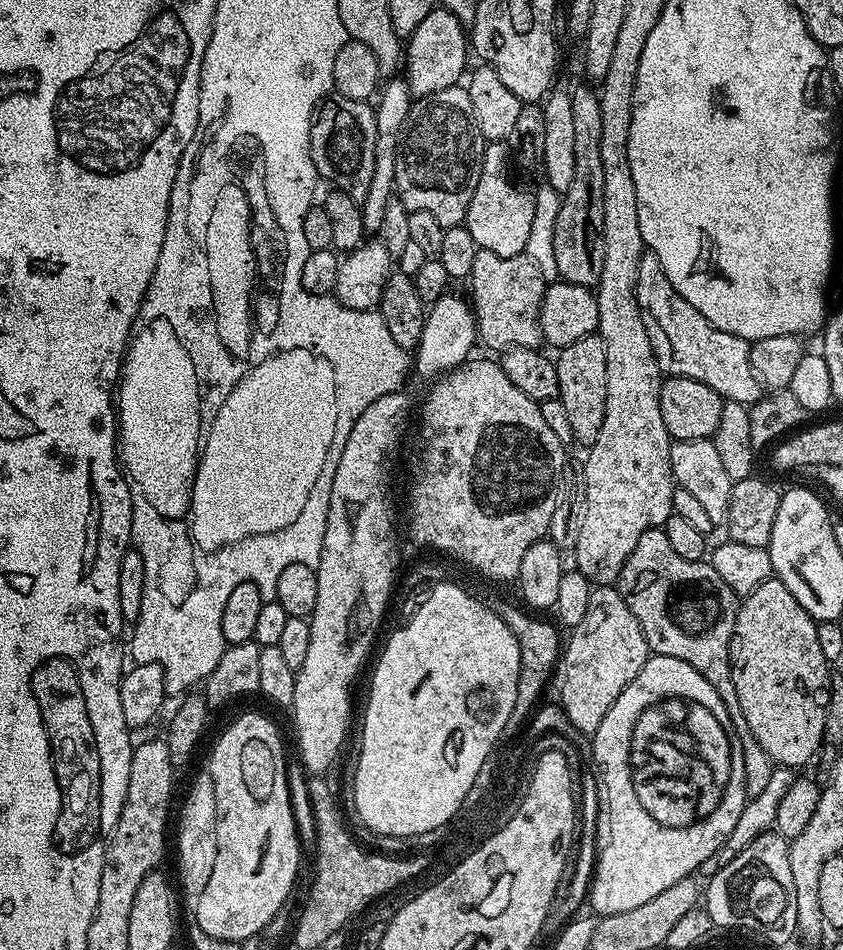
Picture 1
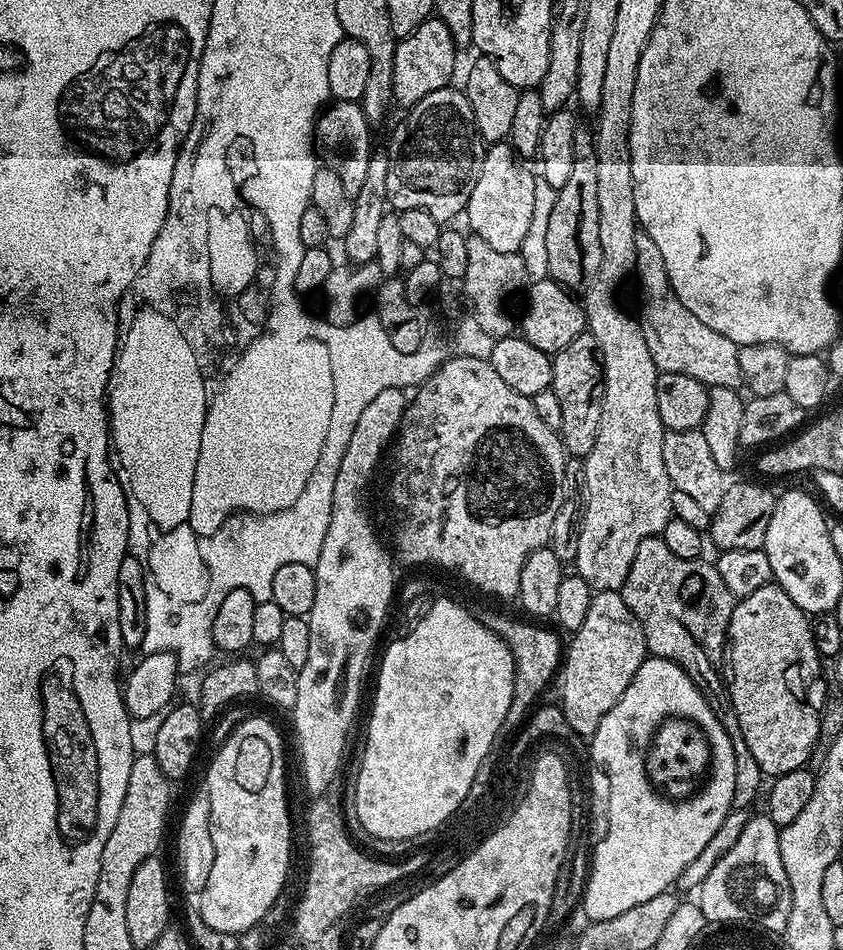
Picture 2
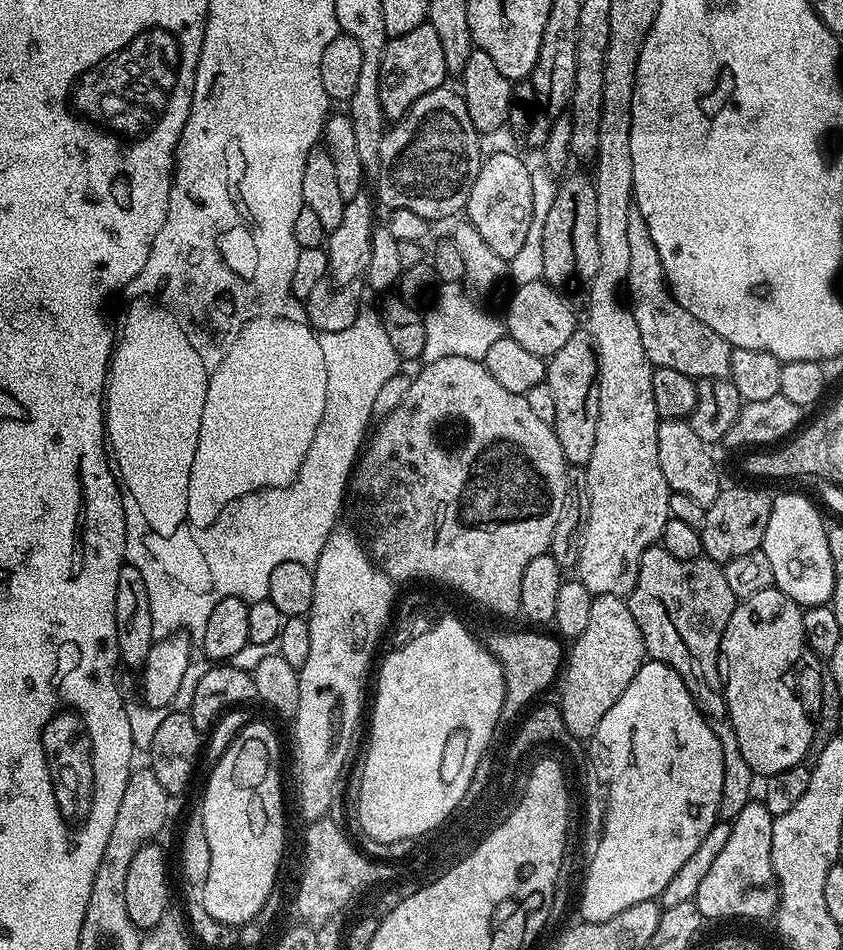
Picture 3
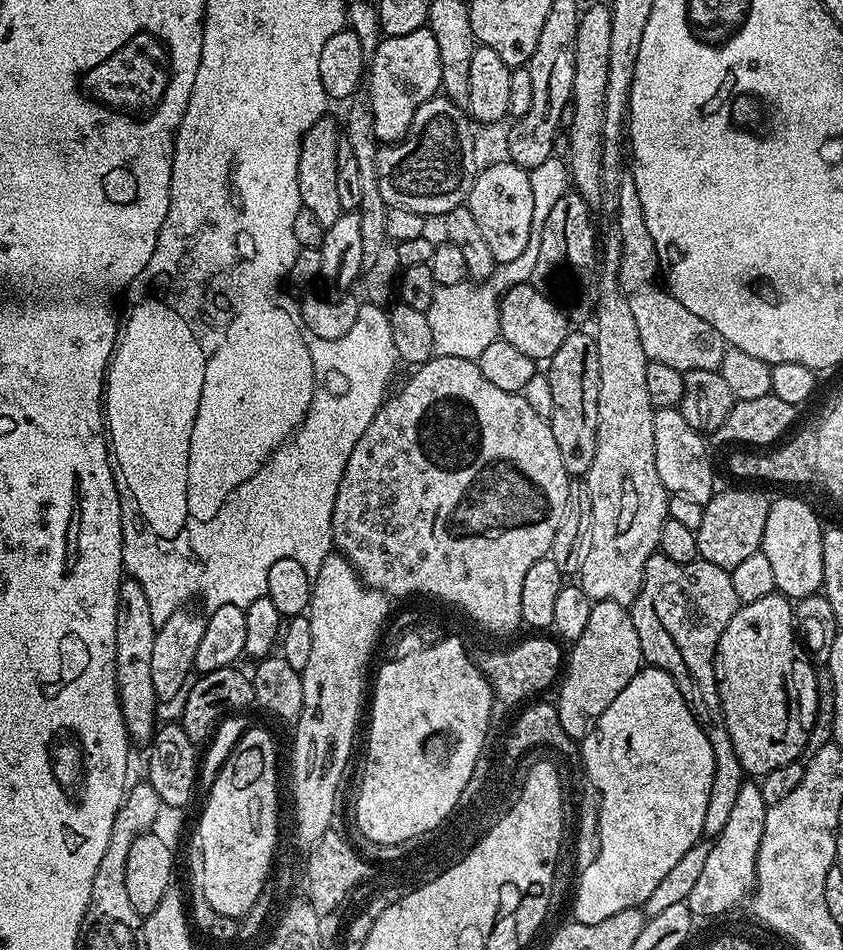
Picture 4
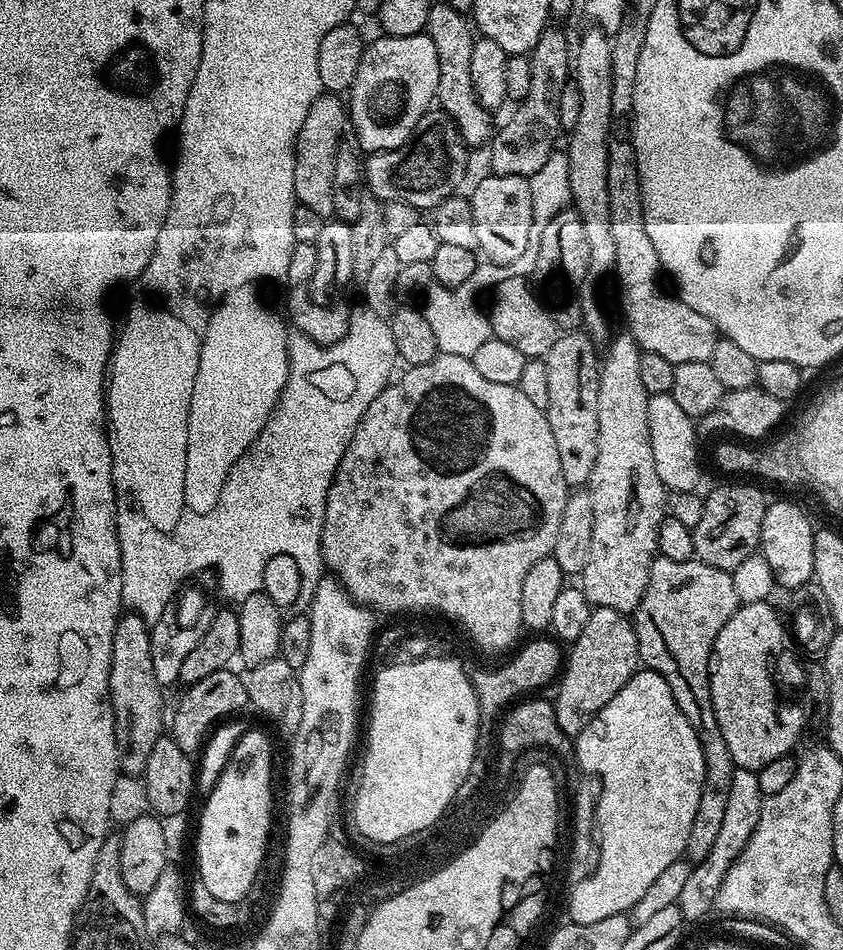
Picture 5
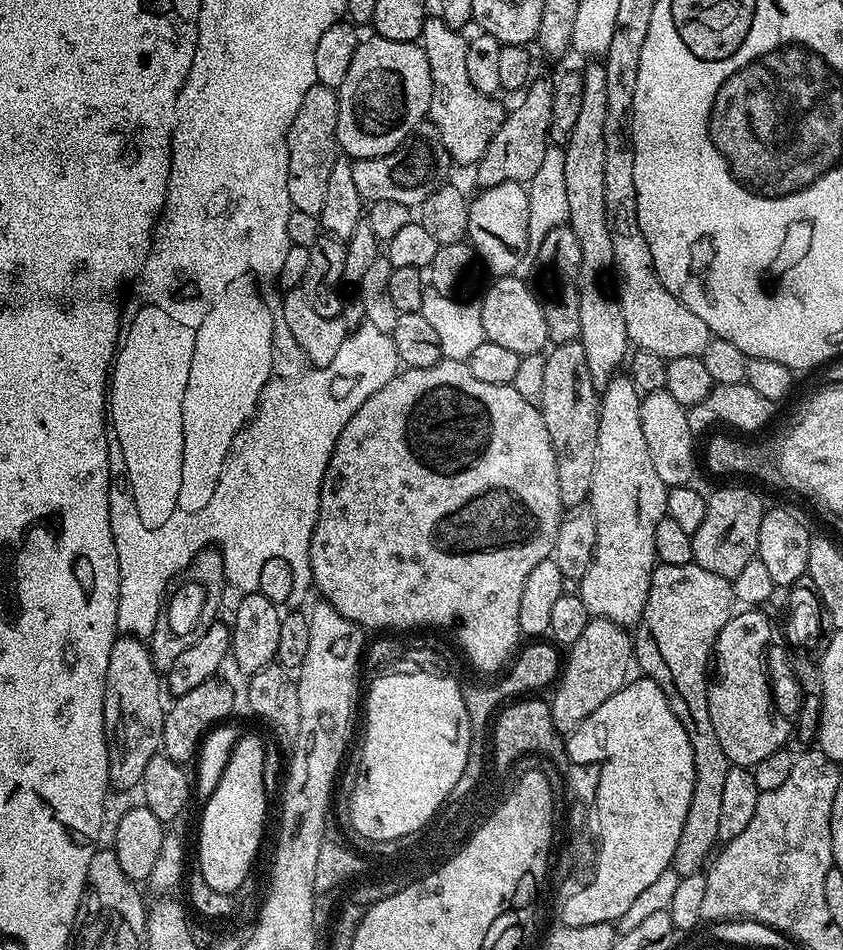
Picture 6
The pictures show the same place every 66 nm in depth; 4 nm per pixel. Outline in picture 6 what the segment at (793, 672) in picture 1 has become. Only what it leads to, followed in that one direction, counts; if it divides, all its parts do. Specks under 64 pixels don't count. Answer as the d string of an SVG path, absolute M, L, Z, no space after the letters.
M740 610L722 626L716 639L714 679L708 685L710 722L729 765L738 768L751 768L789 743L784 728L776 724L776 716L768 708L768 688L764 688L764 672L760 672L760 652L773 631L764 610Z

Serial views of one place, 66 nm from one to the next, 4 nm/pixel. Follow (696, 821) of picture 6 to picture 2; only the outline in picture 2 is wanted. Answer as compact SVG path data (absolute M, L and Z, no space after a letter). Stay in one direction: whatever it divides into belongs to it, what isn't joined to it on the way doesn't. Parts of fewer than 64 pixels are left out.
M660 536L646 538L638 545L638 554L634 554L622 595L626 606L630 606L634 618L638 618L642 626L649 653L686 670L688 677L708 699L726 734L730 734L736 759L734 805L737 809L748 810L755 802L756 795L759 792L761 795L766 777L758 762L754 762L754 754L750 754L746 742L742 740L742 726L738 726L738 714L734 714L724 673L730 614L734 614L737 597L726 590L726 582L722 582L722 574L718 574L715 563L708 561L707 564L706 561L704 558L677 558Z

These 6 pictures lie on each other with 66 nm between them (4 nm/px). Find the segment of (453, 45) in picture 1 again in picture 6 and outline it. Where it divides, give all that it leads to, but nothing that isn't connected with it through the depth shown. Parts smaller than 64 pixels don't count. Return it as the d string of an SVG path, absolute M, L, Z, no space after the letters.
M375 34L369 36L369 40L368 37L361 39L358 50L354 50L354 62L350 62L346 82L342 82L338 89L336 143L339 151L343 155L345 152L352 160L369 160L393 152L406 137L421 127L420 119L428 116L432 101L430 62L426 62L426 54L419 43L390 42Z

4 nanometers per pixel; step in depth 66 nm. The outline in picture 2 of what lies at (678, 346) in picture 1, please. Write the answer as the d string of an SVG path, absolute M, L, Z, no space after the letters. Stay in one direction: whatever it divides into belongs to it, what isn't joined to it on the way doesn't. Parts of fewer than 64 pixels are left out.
M638 230L634 234L634 250L636 257L632 276L640 291L638 319L646 346L650 346L650 358L654 358L657 369L660 372L690 374L690 378L698 378L698 382L707 384L709 388L726 386L739 389L744 375L738 366L738 346L730 342L730 338L718 334L718 330L710 330L710 326L698 322L698 318L694 318L694 314L678 302L668 281L662 253L658 246L654 246L654 238Z

